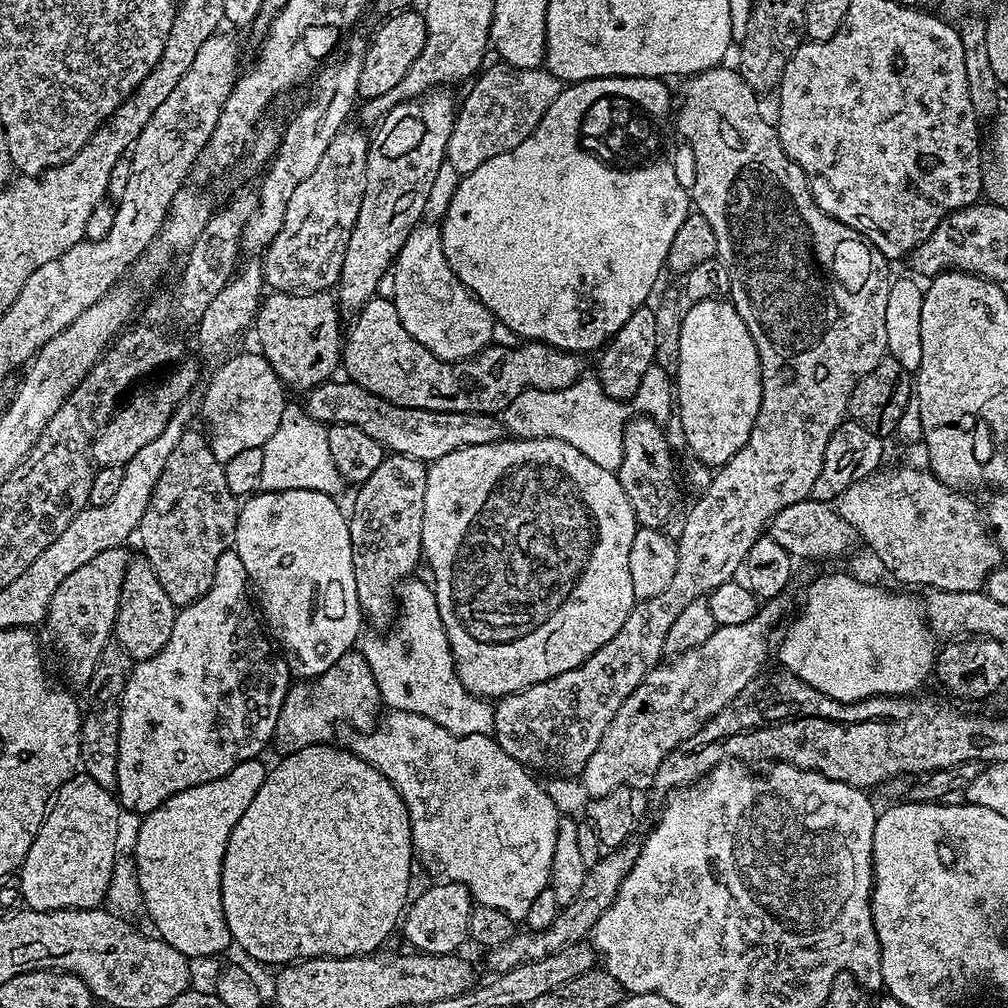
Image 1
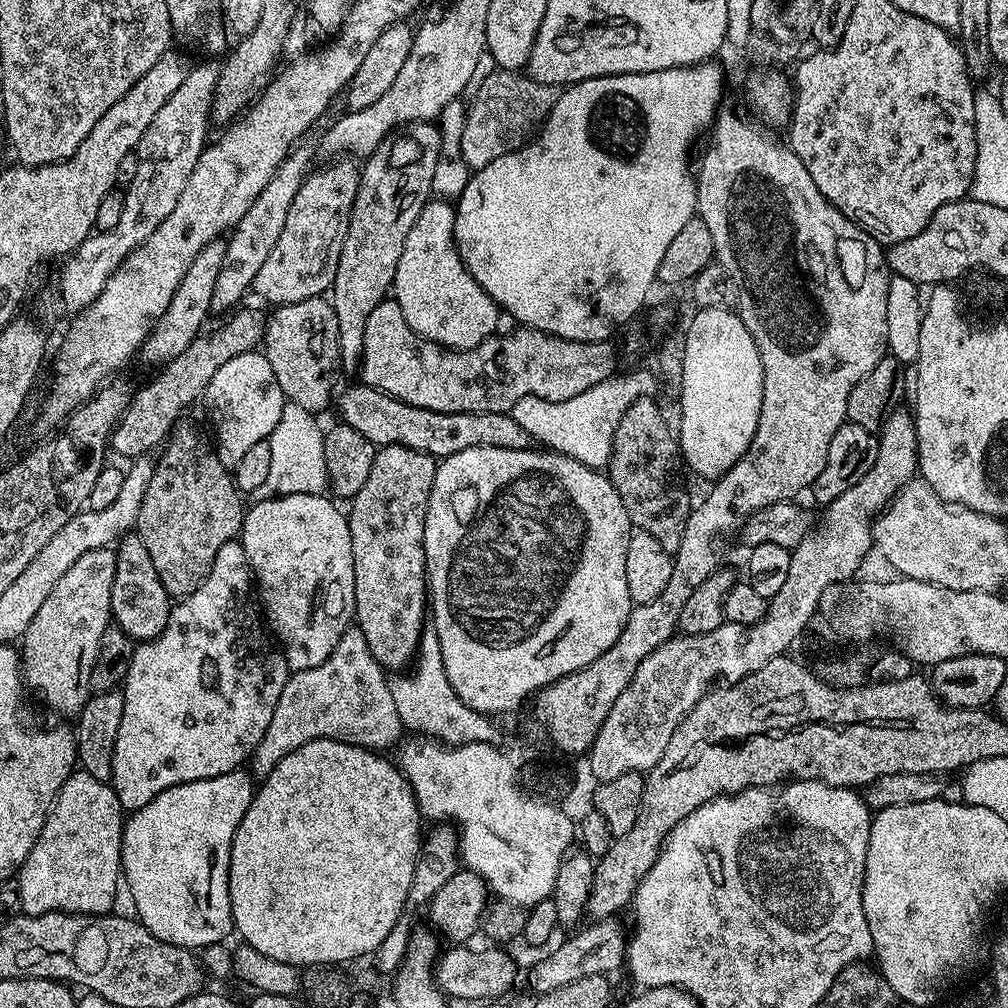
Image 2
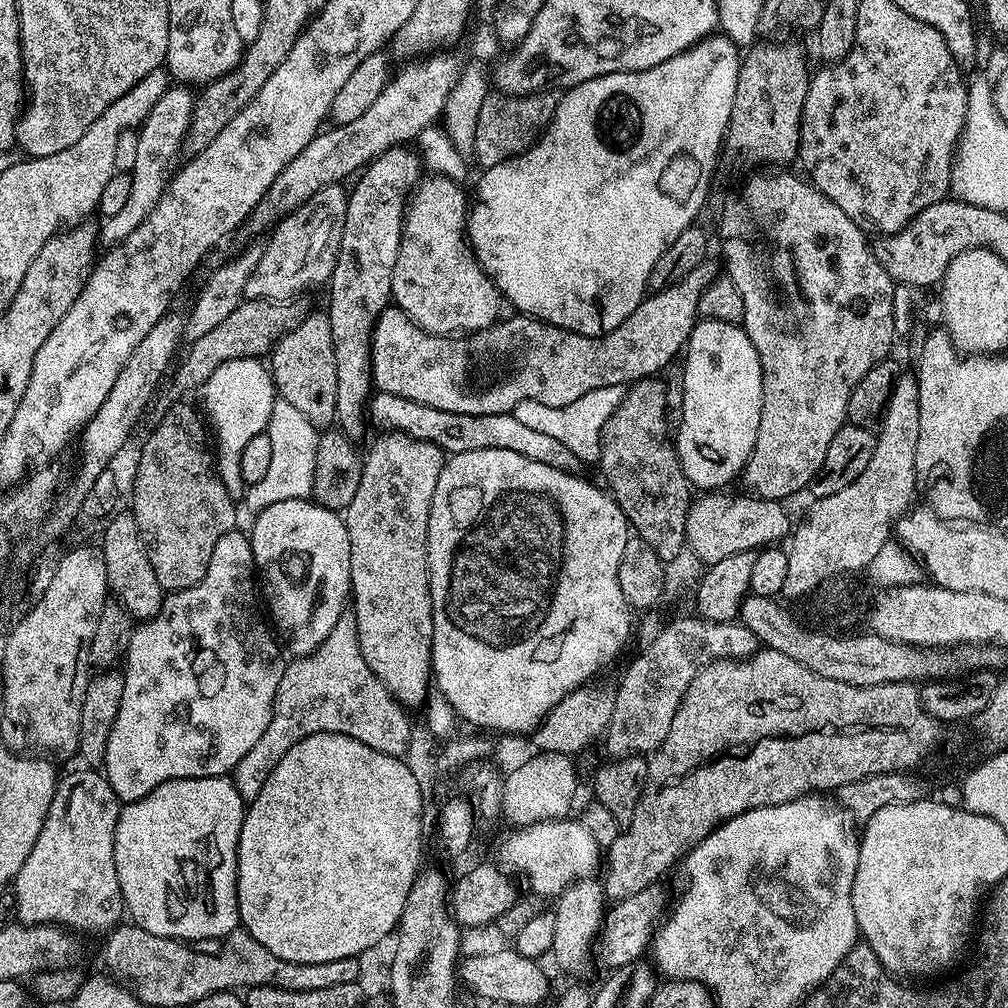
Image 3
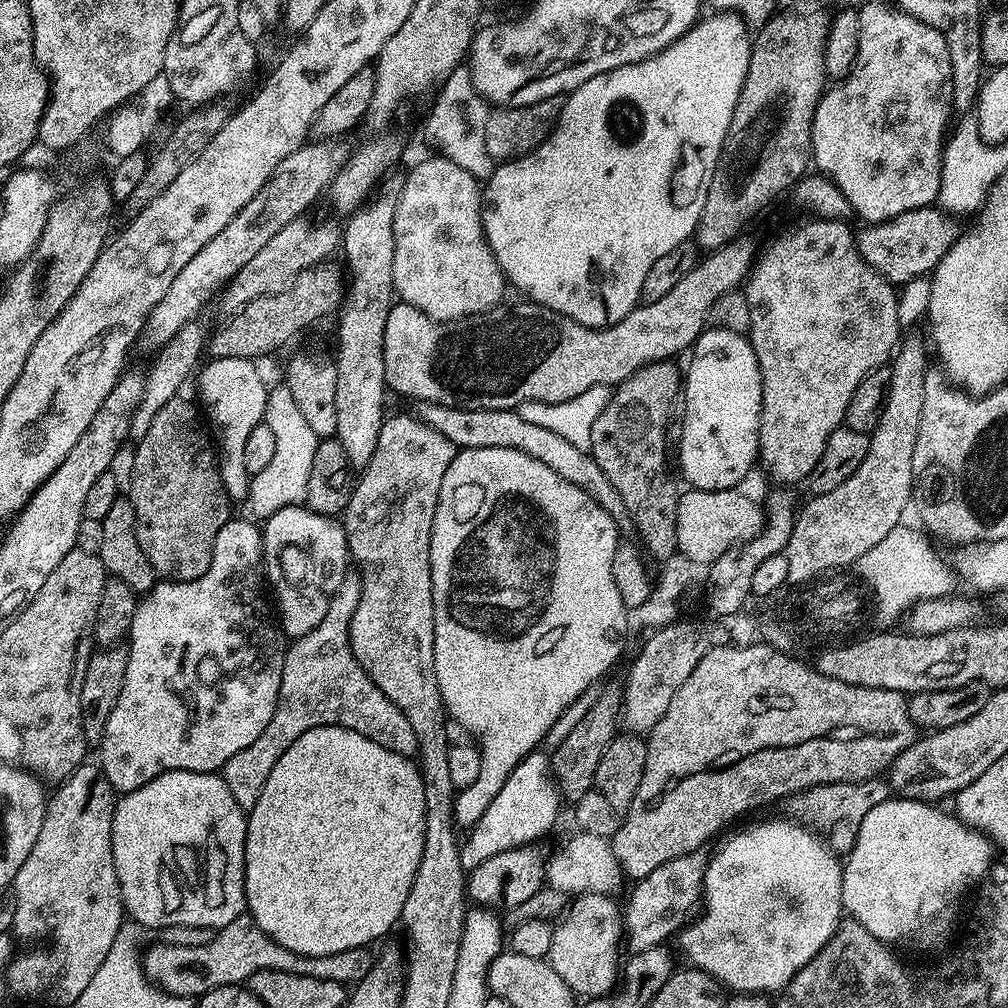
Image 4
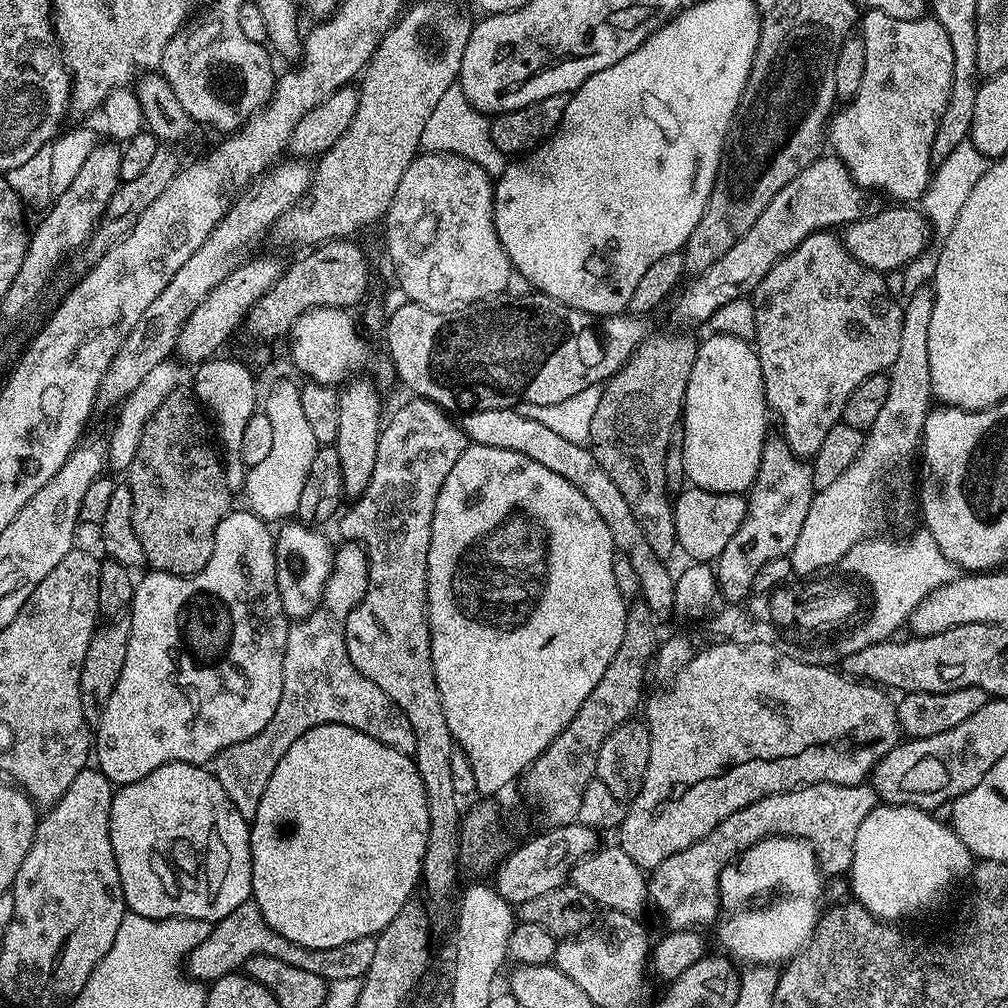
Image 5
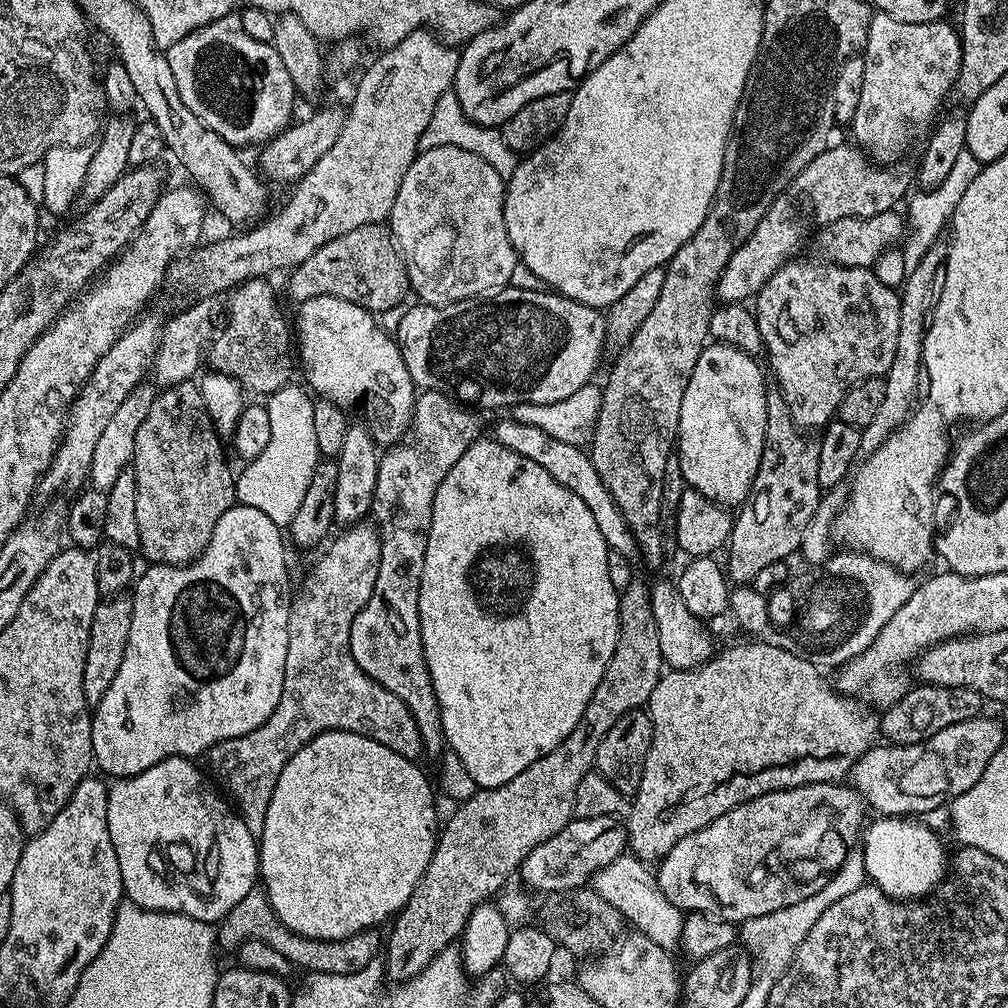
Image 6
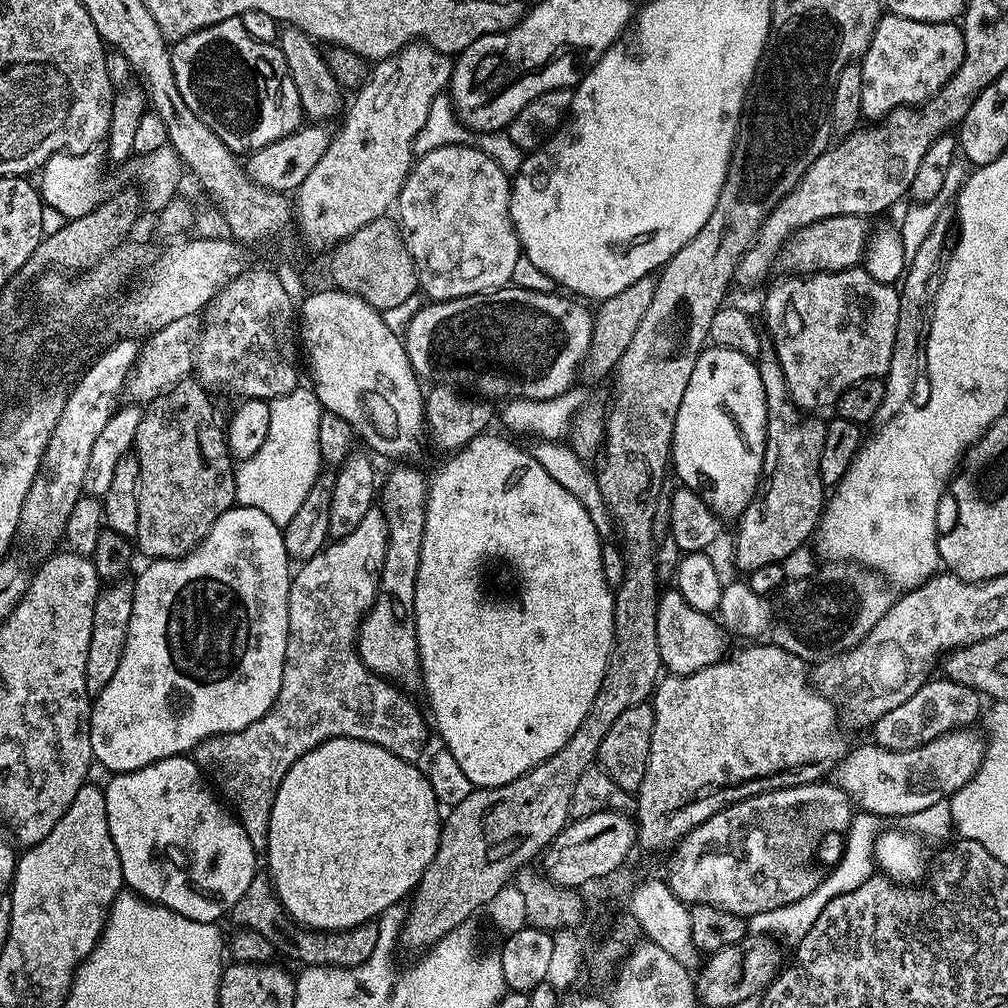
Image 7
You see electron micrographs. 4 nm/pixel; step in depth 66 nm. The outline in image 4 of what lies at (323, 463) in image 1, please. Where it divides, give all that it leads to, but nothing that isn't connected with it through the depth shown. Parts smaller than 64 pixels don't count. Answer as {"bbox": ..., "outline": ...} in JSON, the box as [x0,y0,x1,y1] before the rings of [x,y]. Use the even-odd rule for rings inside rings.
{"bbox":[247,386,318,518],"outline":[[[287,386],[269,387],[264,423],[270,426],[274,434],[274,459],[266,466],[266,470],[252,477],[247,498],[247,503],[252,504],[260,518],[273,516],[278,510],[295,504],[304,504],[306,482],[310,482],[310,466],[314,463],[314,450],[318,443],[314,430],[310,430],[302,410],[298,410],[298,402],[294,402]]]}

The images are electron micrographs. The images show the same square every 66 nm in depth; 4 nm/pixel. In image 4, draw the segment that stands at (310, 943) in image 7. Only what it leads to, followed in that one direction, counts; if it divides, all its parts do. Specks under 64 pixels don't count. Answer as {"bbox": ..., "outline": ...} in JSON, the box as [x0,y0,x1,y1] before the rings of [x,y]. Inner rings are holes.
{"bbox":[142,914,374,998],"outline":[[[245,914],[234,918],[226,927],[219,929],[205,944],[174,944],[165,942],[160,944],[152,953],[143,957],[142,963],[146,969],[146,975],[155,987],[162,992],[169,992],[171,996],[186,996],[199,998],[205,996],[210,990],[230,986],[231,984],[243,985],[252,974],[258,974],[258,970],[280,970],[286,974],[300,974],[306,978],[318,978],[338,982],[345,986],[355,986],[359,980],[370,974],[374,963],[374,956],[367,947],[354,950],[341,950],[338,954],[326,954],[325,956],[303,956],[286,950],[286,946],[278,946],[264,933],[253,921],[251,916]]]}

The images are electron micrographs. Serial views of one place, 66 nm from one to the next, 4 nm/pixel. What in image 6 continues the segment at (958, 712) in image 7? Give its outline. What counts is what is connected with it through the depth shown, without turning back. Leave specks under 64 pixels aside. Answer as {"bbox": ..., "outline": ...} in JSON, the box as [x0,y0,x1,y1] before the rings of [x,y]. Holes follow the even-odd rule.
{"bbox":[880,683,982,744],"outline":[[[921,683],[920,688],[913,687],[896,704],[892,704],[880,716],[880,731],[883,739],[890,744],[923,744],[938,730],[946,730],[946,726],[954,726],[958,722],[966,722],[970,718],[981,715],[982,698],[969,688],[943,688],[937,684]]]}

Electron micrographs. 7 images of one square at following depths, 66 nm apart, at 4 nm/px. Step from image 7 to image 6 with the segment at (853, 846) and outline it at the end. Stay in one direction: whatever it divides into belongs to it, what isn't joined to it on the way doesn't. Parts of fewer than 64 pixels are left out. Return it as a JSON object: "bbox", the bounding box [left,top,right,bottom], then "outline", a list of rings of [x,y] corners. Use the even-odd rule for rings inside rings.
{"bbox":[746,850,866,974],"outline":[[[853,850],[848,853],[846,862],[834,873],[827,877],[828,880],[823,885],[817,887],[814,894],[810,894],[802,902],[794,902],[794,906],[786,906],[782,910],[774,910],[774,914],[762,914],[762,918],[750,918],[746,921],[748,928],[748,944],[751,955],[760,958],[764,964],[769,964],[773,968],[773,973],[779,974],[788,969],[788,963],[794,958],[798,946],[802,946],[802,938],[810,934],[810,926],[822,918],[822,910],[826,906],[834,906],[838,898],[846,898],[846,894],[854,894],[866,883],[866,873],[864,871],[863,851]]]}

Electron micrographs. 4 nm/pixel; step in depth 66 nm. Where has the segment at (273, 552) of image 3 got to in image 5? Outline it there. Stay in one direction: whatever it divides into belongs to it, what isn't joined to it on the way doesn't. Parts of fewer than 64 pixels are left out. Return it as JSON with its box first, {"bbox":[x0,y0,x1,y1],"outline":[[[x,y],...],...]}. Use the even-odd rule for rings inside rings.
{"bbox":[274,522,334,618],"outline":[[[288,522],[281,528],[284,529],[281,532],[277,531],[274,539],[276,542],[276,585],[278,594],[282,598],[284,615],[289,618],[307,618],[315,608],[319,608],[320,600],[324,597],[324,587],[332,573],[334,544],[320,533],[323,531],[306,524]]]}

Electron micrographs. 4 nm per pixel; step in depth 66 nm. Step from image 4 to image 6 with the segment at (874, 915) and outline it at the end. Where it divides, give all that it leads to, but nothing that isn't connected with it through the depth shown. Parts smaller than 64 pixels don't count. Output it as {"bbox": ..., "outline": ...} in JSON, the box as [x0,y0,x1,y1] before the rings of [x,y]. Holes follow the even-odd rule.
{"bbox":[862,816,950,900],"outline":[[[885,816],[870,824],[862,836],[867,879],[894,900],[919,900],[935,892],[950,868],[941,837],[916,818]]]}

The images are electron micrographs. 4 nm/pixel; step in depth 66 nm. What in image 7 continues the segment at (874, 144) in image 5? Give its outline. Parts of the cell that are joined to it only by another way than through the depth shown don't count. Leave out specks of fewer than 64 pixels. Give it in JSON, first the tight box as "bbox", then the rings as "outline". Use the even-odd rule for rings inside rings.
{"bbox":[862,14,964,122],"outline":[[[891,14],[881,15],[874,38],[865,50],[862,70],[862,113],[879,122],[893,108],[919,106],[929,100],[962,66],[964,30],[959,23],[922,22]]]}

